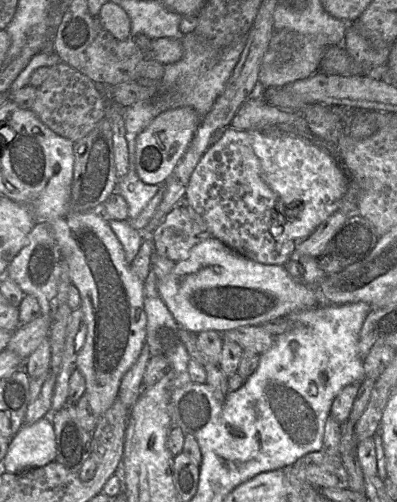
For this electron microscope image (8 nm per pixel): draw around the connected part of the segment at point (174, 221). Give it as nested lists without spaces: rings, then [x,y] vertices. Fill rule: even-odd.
[[[186,198],[173,206],[152,234],[156,253],[175,263],[186,260],[195,245],[210,237],[207,224]]]

